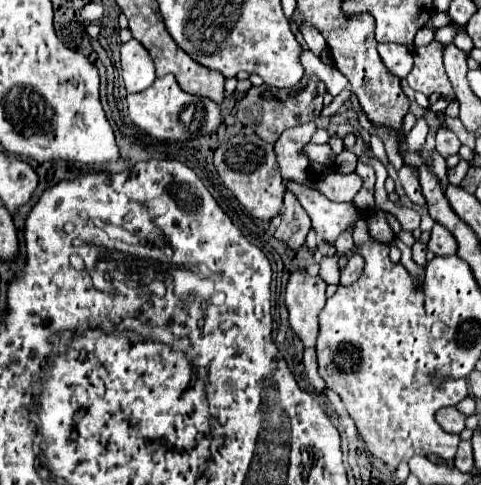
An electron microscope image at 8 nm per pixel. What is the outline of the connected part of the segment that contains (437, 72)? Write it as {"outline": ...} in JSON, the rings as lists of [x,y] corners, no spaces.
{"outline":[[[430,42],[426,46],[420,46],[414,50],[414,68],[406,76],[412,90],[422,92],[426,96],[430,94],[454,94],[452,84],[446,76],[446,70],[442,68],[442,48],[440,42]]]}

